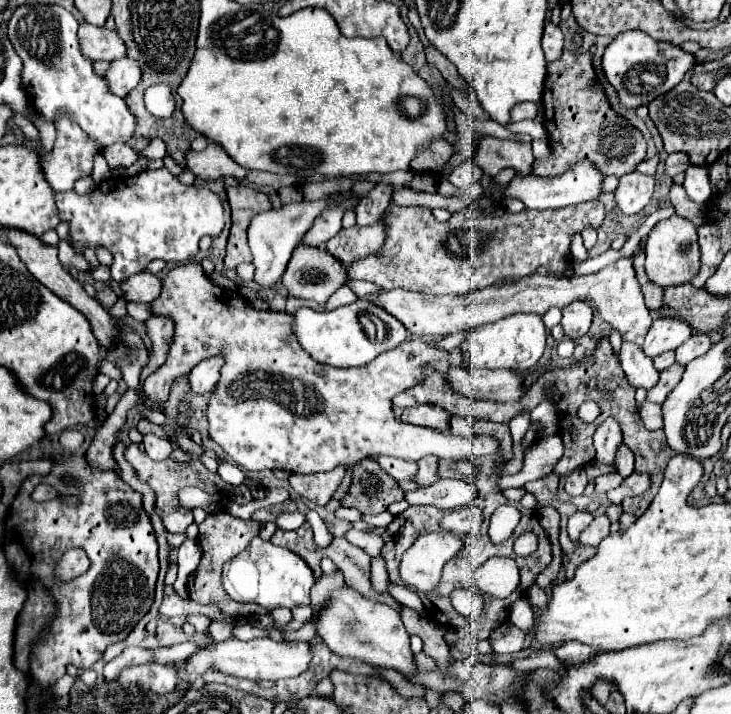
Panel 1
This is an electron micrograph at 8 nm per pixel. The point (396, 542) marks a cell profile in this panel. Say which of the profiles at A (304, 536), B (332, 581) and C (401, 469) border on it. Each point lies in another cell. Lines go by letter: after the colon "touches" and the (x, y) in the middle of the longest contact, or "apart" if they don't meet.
A: apart
B: apart
C: apart

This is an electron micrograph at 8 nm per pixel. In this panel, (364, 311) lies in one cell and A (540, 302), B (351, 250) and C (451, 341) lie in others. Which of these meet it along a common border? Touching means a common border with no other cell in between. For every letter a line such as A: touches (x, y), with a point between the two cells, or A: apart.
A: touches (391, 315)
B: apart
C: apart

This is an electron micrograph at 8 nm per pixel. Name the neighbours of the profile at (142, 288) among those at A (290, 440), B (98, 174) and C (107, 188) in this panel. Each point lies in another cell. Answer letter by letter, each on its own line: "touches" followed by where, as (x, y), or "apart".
A: touches (159, 293)
B: apart
C: touches (132, 275)

